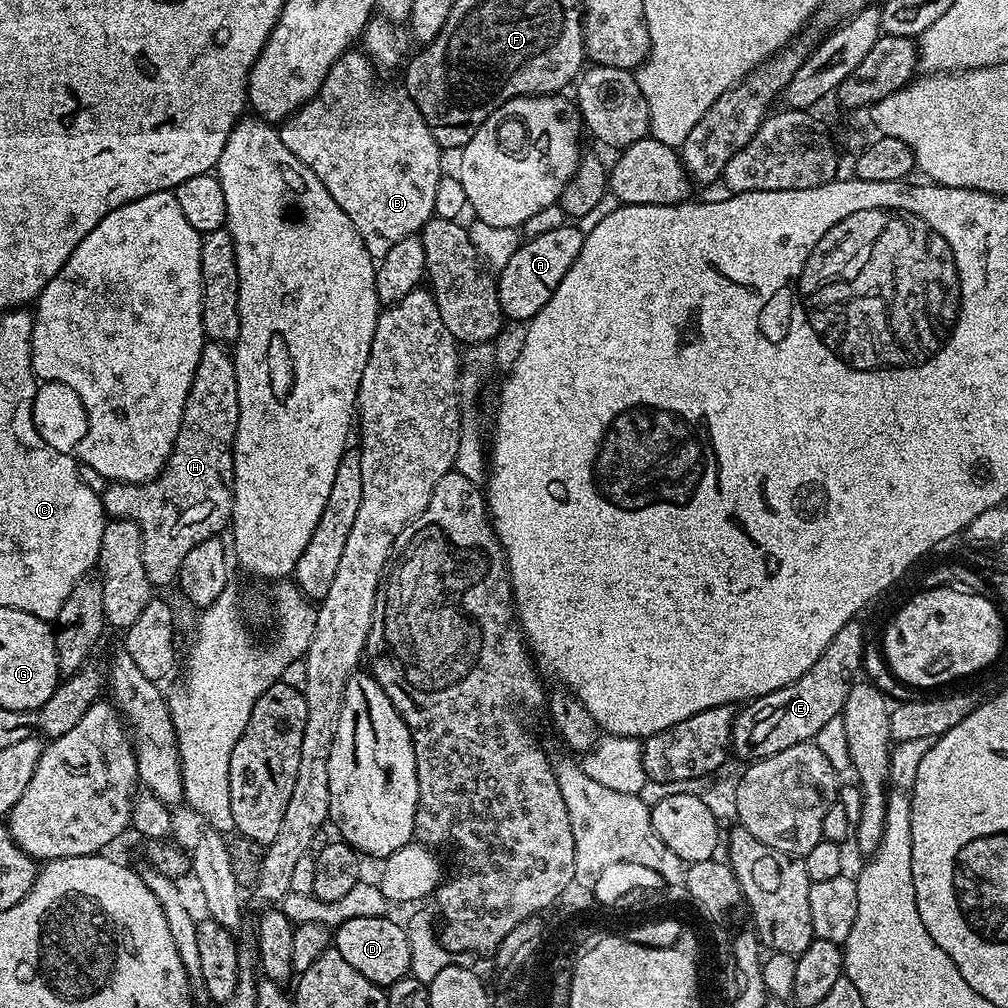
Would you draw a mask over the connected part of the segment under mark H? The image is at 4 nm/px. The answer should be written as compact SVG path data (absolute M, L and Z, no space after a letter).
M215 342L205 343L202 350L202 358L198 362L198 370L194 374L194 382L190 386L190 394L186 398L186 410L182 418L182 426L178 430L178 438L172 447L170 458L166 462L166 466L158 475L152 479L142 482L141 484L117 484L109 483L108 487L103 489L102 499L104 501L104 510L109 517L123 518L132 520L138 526L138 530L142 534L142 564L146 566L146 576L150 578L150 582L157 589L164 588L167 584L175 585L180 575L180 567L182 561L186 559L186 554L190 554L190 550L194 550L194 546L198 546L198 542L206 542L212 536L220 536L221 533L229 527L232 519L232 479L234 478L234 458L232 457L232 443L236 437L236 427L238 426L238 414L240 407L238 406L238 386L236 385L236 362L233 353L229 351L225 345Z

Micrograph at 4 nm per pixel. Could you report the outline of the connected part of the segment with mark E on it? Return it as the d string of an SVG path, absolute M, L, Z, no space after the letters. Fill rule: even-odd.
M859 619L846 622L842 630L834 634L818 662L814 662L802 678L747 701L735 713L730 748L735 755L737 752L741 761L761 760L770 754L778 754L778 750L790 750L795 744L815 741L818 730L822 730L830 718L841 715L847 695L857 679L856 671L864 660L864 628L860 623Z

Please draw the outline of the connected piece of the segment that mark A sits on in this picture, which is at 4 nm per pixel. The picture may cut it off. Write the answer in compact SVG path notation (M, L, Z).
M566 222L558 226L558 230L550 230L550 234L538 234L525 239L518 250L514 250L514 258L499 269L496 280L496 293L500 299L500 310L509 321L532 320L550 302L552 292L558 290L558 282L566 278L566 270L574 262L574 258L582 255L585 235L579 227Z

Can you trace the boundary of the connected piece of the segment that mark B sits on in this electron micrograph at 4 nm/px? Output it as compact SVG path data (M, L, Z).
M363 51L343 52L338 62L330 66L318 94L283 121L278 131L282 142L286 142L286 150L318 174L322 186L330 190L330 198L354 222L373 261L379 262L402 238L417 235L433 219L434 194L442 175L442 149L403 87L383 88L376 81L376 72L377 65Z

